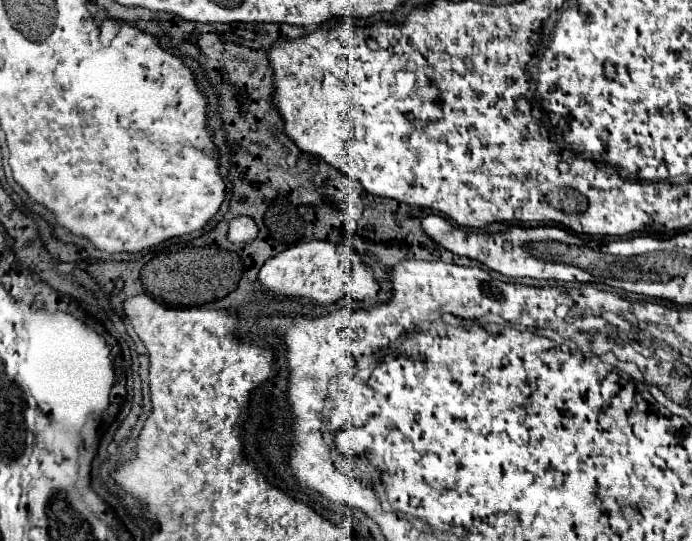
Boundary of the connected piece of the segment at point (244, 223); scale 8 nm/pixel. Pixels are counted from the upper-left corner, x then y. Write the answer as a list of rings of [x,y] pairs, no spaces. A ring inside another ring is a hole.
[[[241,215],[229,221],[229,231],[227,231],[227,239],[235,245],[249,245],[251,241],[255,241],[257,237],[257,225],[251,217]]]

